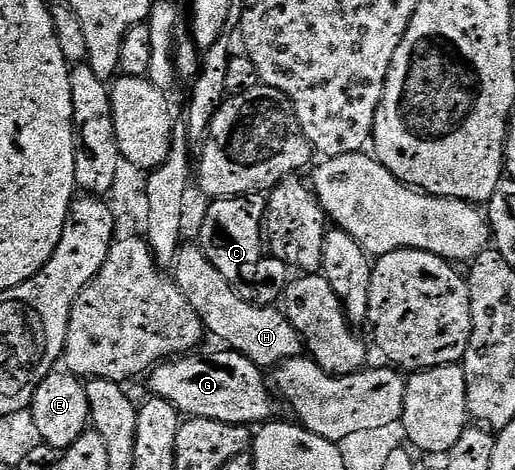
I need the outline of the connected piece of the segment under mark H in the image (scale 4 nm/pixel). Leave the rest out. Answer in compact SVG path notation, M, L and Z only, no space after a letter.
M198 245L181 246L176 261L170 268L170 275L182 297L190 301L194 313L198 313L198 317L203 321L205 332L221 339L225 348L254 361L257 367L275 369L281 363L299 359L305 354L304 340L300 338L294 325L290 325L283 310L275 306L259 307L250 301L242 301L242 297L234 293L226 277L222 277L222 273L214 269L214 265Z

